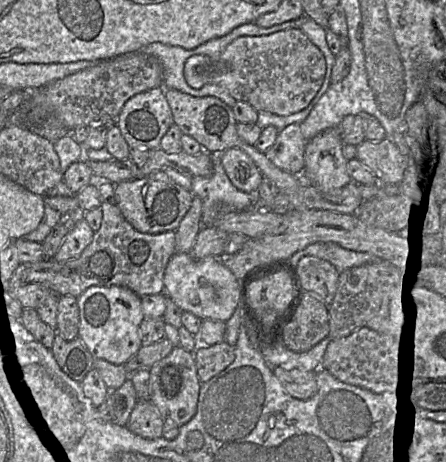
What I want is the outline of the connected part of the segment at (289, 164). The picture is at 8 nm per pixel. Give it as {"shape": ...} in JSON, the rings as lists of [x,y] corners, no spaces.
{"shape":[[[290,124],[278,131],[275,142],[265,152],[266,158],[280,170],[300,175],[304,167],[306,145],[299,124]]]}

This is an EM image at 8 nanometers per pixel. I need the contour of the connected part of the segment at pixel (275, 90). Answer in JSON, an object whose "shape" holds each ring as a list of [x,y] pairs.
{"shape":[[[287,29],[265,36],[240,36],[229,43],[217,58],[202,54],[190,56],[183,69],[184,79],[192,88],[215,84],[227,90],[236,101],[251,105],[257,112],[276,115],[289,115],[307,107],[320,89],[325,72],[322,52],[300,29]]]}

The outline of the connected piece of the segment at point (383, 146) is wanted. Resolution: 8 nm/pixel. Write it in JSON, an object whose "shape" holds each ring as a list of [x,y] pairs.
{"shape":[[[390,138],[370,142],[364,140],[356,146],[356,157],[376,178],[381,186],[395,184],[403,178],[403,164]]]}

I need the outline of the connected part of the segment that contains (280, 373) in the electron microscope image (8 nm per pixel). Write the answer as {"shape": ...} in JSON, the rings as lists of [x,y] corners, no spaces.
{"shape":[[[275,367],[272,370],[285,390],[297,399],[308,399],[317,391],[316,372],[313,370],[281,367]]]}

